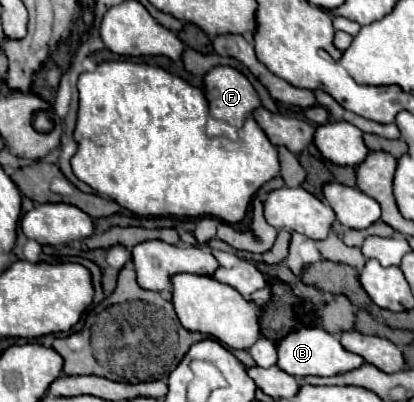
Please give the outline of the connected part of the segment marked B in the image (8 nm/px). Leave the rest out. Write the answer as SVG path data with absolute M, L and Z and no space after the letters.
M300 326L300 330L288 332L280 342L278 342L278 368L292 376L334 376L342 374L354 368L360 368L364 364L364 358L358 354L352 354L342 348L342 344L336 340L336 336L328 334L320 326Z

